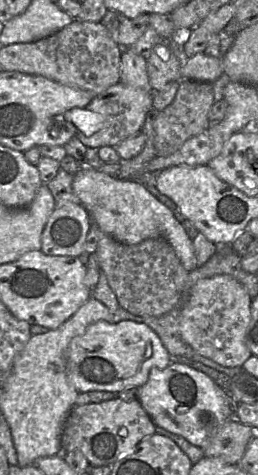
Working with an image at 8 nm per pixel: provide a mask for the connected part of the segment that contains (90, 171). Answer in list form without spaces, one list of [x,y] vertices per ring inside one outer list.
[[[82,167],[73,177],[72,192],[77,202],[89,213],[92,224],[117,241],[133,245],[147,239],[162,238],[172,246],[181,264],[188,272],[198,267],[192,240],[186,234],[182,223],[178,222],[172,211],[139,181],[115,179],[96,168]]]

